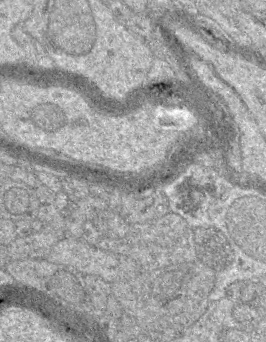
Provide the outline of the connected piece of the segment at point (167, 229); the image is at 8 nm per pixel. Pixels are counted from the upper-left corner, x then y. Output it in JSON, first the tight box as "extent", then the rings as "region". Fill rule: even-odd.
{"extent":[96,211,197,271],"region":[[[171,211],[155,220],[132,224],[128,234],[121,239],[103,236],[96,247],[131,258],[139,265],[141,271],[152,271],[197,260],[193,229],[184,218]]]}

